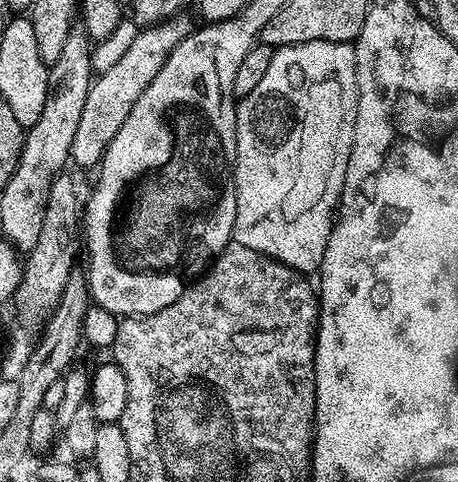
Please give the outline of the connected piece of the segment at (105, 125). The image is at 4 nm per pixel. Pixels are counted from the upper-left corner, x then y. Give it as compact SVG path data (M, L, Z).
M166 21L161 25L152 25L140 29L128 43L128 48L92 81L92 88L86 93L86 106L82 108L82 118L78 120L78 130L74 133L74 145L70 156L71 162L80 167L95 168L104 155L104 150L114 141L114 133L122 129L122 121L130 117L130 109L134 109L134 101L142 97L142 89L154 81L158 69L166 61L166 57L176 48L175 22Z

